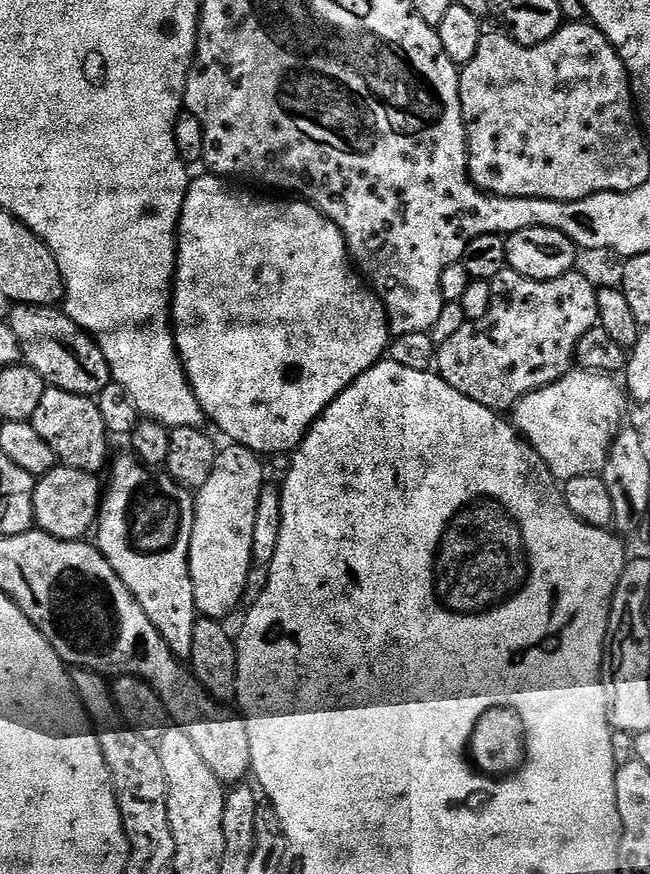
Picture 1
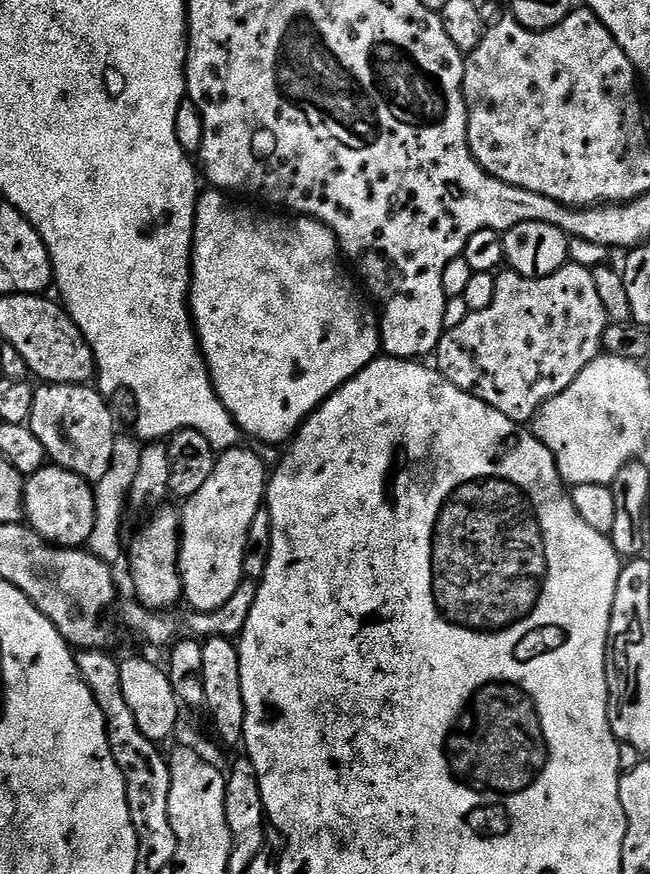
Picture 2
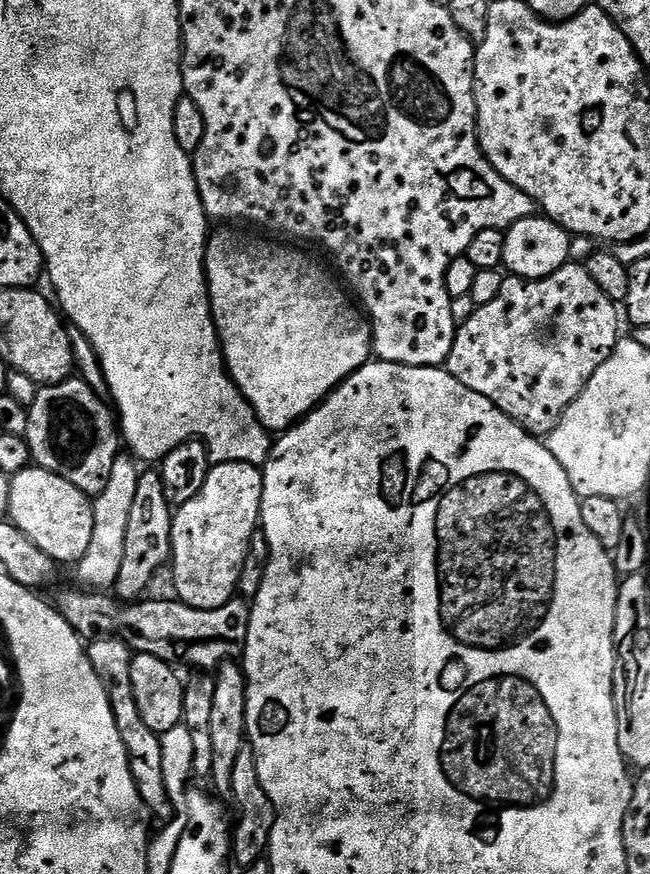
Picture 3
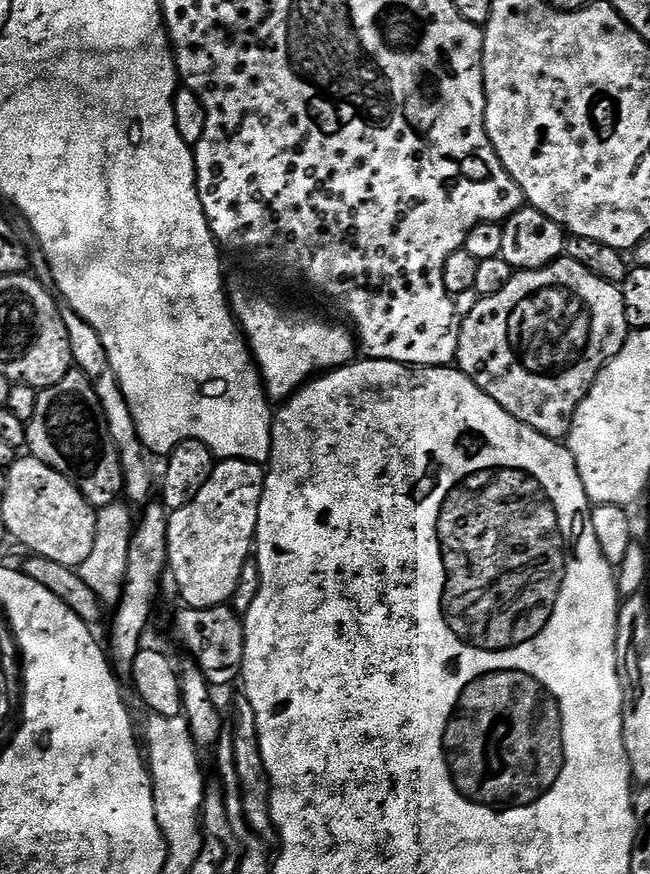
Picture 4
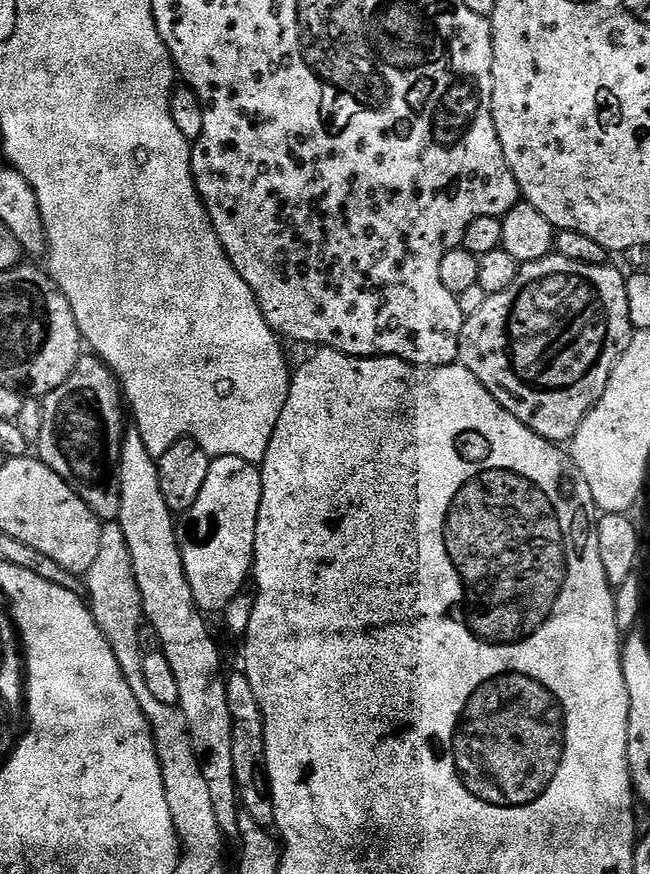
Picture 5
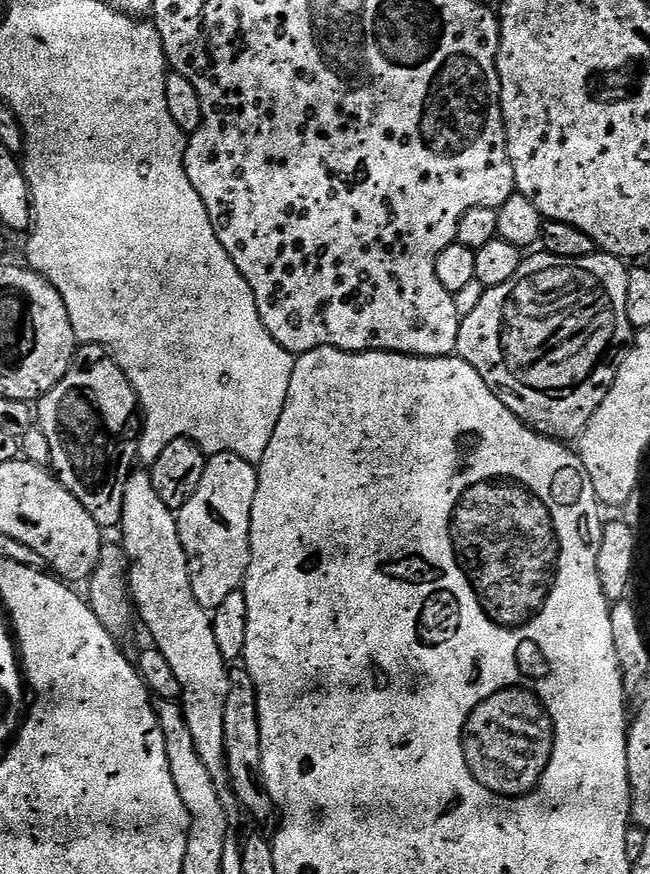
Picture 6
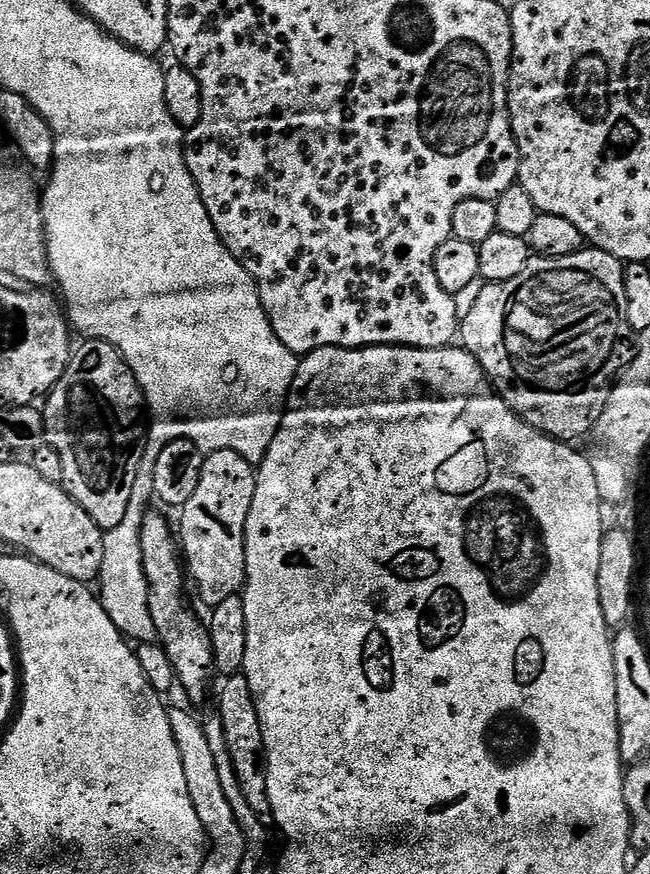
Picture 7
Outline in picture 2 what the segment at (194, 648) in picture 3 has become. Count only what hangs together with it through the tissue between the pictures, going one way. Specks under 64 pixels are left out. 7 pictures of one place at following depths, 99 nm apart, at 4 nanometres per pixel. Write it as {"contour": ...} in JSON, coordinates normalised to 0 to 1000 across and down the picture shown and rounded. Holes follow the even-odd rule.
{"contour":[[[377,661],[366,670],[366,675],[360,675],[360,684],[354,684],[348,693],[328,700],[283,698],[283,701],[277,701],[277,698],[235,698],[208,684],[198,684],[191,692],[189,690],[183,692],[183,696],[186,695],[185,714],[200,727],[211,728],[212,731],[223,732],[240,741],[254,740],[252,743],[269,737],[272,732],[285,730],[300,730],[309,735],[323,728],[363,730],[375,722],[378,707],[385,707],[395,672],[395,665]]]}

